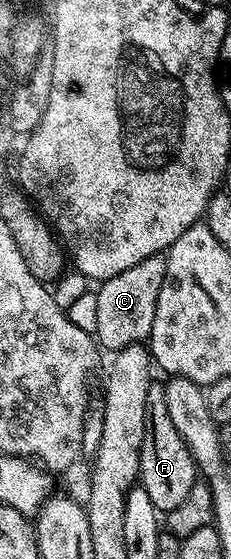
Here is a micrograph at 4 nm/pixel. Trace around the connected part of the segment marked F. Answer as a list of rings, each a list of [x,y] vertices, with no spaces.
[[[154,383],[146,395],[146,427],[140,448],[139,488],[150,495],[150,503],[154,503],[156,510],[165,515],[182,503],[182,499],[185,499],[197,482],[196,460],[190,455],[188,444],[182,435],[178,435],[178,427],[174,427],[174,422],[166,411],[164,386]]]

